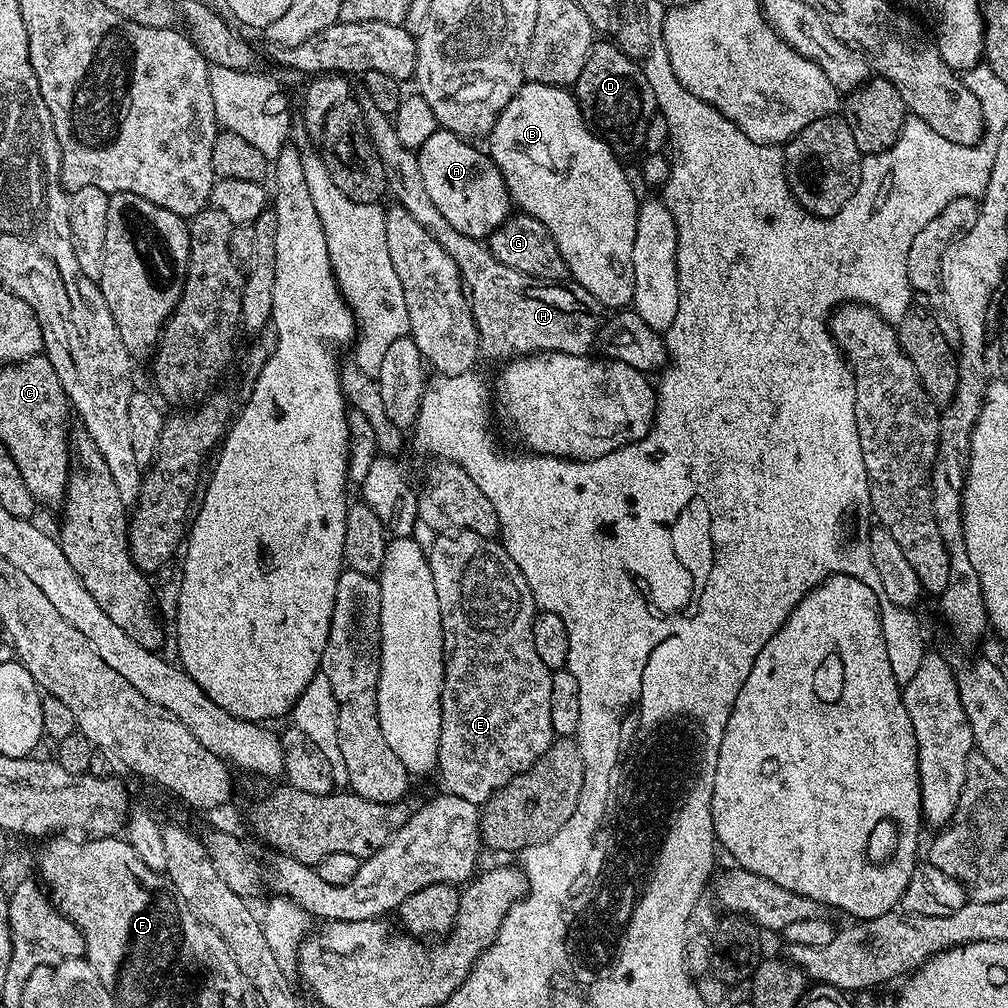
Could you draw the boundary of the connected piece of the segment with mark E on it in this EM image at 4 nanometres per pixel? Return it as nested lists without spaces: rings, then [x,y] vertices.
[[[451,531],[447,534],[437,535],[433,548],[429,550],[428,561],[430,570],[434,574],[434,594],[438,594],[438,606],[442,618],[442,634],[444,635],[444,681],[442,682],[442,694],[440,695],[440,737],[438,738],[438,758],[436,768],[440,772],[440,780],[444,783],[443,791],[449,796],[466,798],[466,802],[483,806],[510,778],[522,774],[534,761],[537,760],[546,749],[552,747],[554,733],[550,722],[550,686],[552,685],[553,669],[538,658],[538,650],[534,650],[534,634],[532,623],[537,614],[537,606],[530,594],[530,586],[526,578],[522,578],[522,570],[506,554],[504,545],[499,539],[474,534],[473,532]]]

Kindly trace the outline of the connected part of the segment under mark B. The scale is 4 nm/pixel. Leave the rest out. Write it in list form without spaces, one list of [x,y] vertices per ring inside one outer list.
[[[525,82],[494,122],[486,143],[486,151],[502,174],[513,205],[546,226],[566,262],[569,277],[605,309],[627,309],[634,294],[632,257],[638,197],[620,165],[621,157],[589,128],[575,95],[568,88]]]

